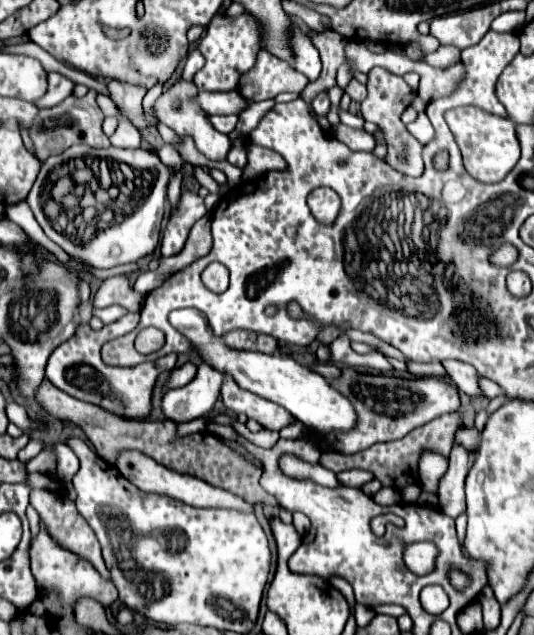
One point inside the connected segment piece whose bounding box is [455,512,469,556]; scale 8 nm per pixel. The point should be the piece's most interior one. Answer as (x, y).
(461, 521)

